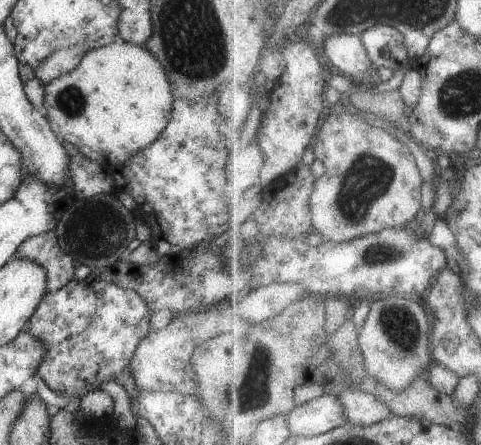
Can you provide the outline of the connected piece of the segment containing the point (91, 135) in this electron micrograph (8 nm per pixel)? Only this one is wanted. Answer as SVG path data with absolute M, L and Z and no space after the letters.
M118 40L114 41L112 44L101 46L100 48L88 50L88 52L86 52L81 58L81 61L76 68L73 68L70 72L54 77L54 80L46 83L42 112L49 120L50 128L53 129L57 136L61 140L64 140L66 144L70 144L70 146L74 145L81 153L85 154L85 157L99 162L102 166L117 165L126 162L128 158L134 156L139 150L142 150L145 146L158 140L158 137L161 135L164 128L166 128L166 125L170 120L173 100L177 96L178 94L171 88L164 67L145 46L135 45L124 40Z

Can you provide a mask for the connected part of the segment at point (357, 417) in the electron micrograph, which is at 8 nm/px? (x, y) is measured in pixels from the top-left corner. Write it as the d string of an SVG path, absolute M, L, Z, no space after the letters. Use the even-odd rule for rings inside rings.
M343 388L339 397L345 404L350 422L356 425L373 425L396 416L384 399L358 388Z

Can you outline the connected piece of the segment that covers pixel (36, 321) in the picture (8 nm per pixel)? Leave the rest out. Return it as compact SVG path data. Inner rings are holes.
M72 279L57 291L48 291L28 322L33 337L40 339L47 348L36 373L57 394L72 394L81 399L90 391L100 390L106 381L119 380L141 340L154 329L150 325L151 313L146 301L136 291L101 279L92 282Z

